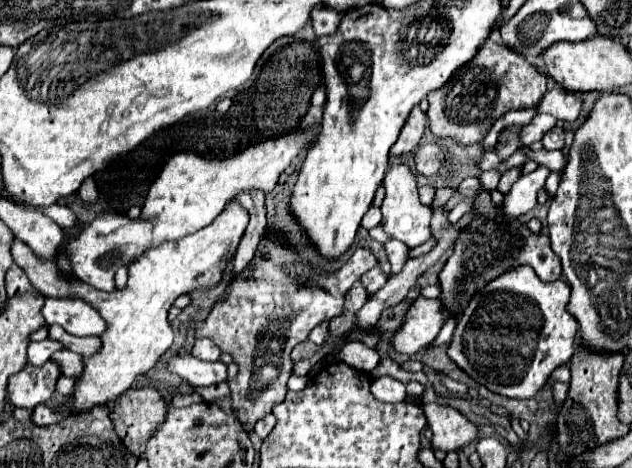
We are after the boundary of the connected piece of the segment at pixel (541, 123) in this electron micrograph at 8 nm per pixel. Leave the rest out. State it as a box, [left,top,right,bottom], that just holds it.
[520,113,556,147]

